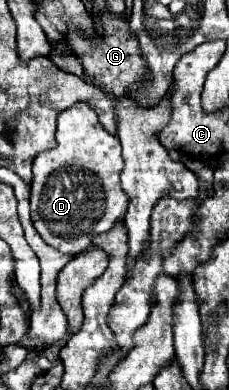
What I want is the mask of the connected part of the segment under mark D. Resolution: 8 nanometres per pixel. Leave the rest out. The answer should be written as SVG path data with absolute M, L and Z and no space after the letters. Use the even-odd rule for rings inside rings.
M78 102L72 108L66 108L58 114L58 130L56 130L58 146L54 150L46 150L36 156L34 160L34 180L32 180L32 194L30 194L30 210L32 222L38 234L46 244L60 250L62 254L80 254L90 248L92 238L110 230L116 222L120 222L128 208L128 198L120 188L120 172L124 166L120 154L120 142L116 136L106 134L102 124L98 122L96 112Z

